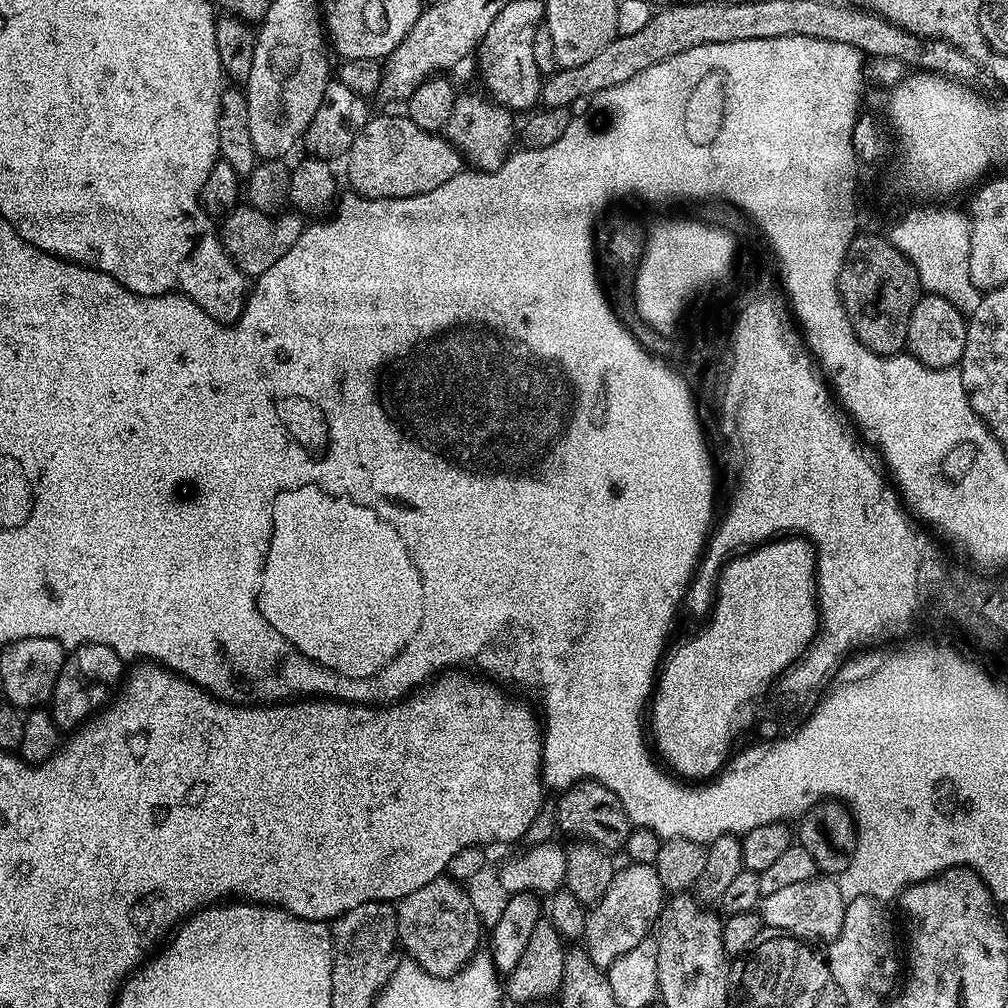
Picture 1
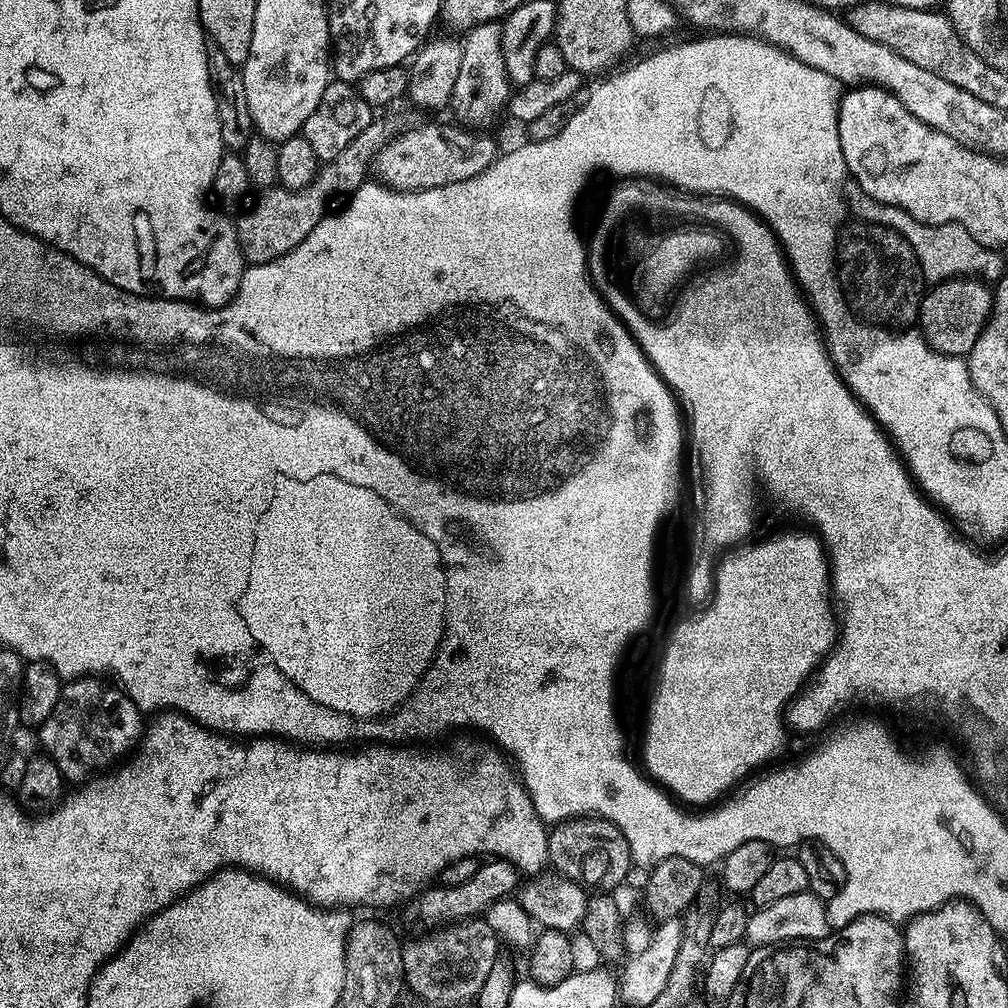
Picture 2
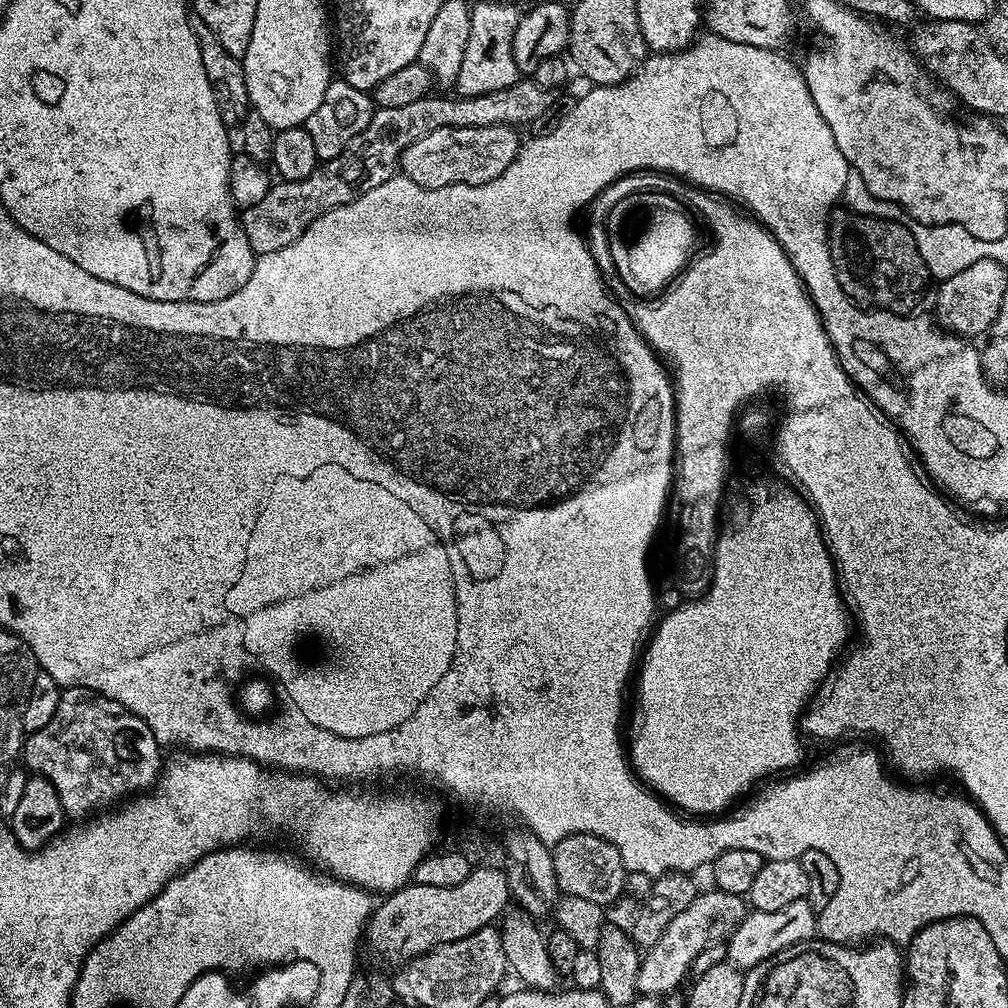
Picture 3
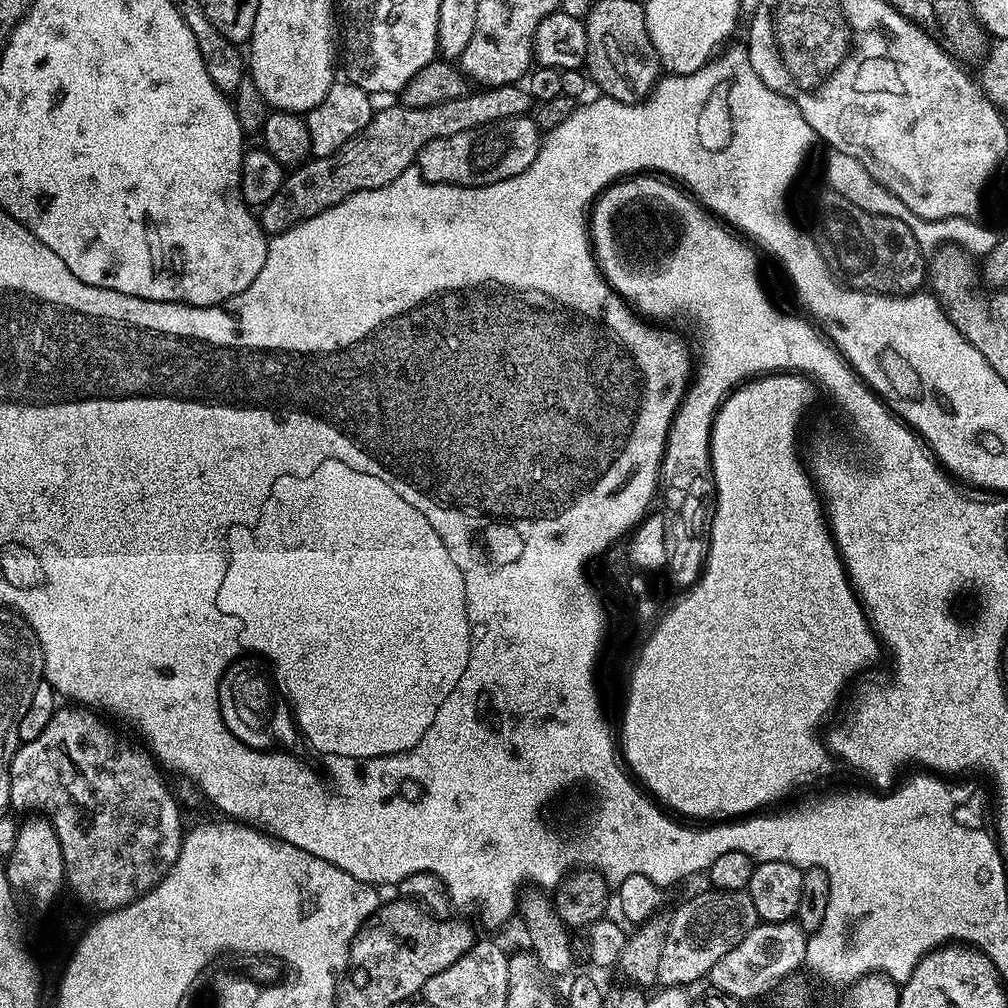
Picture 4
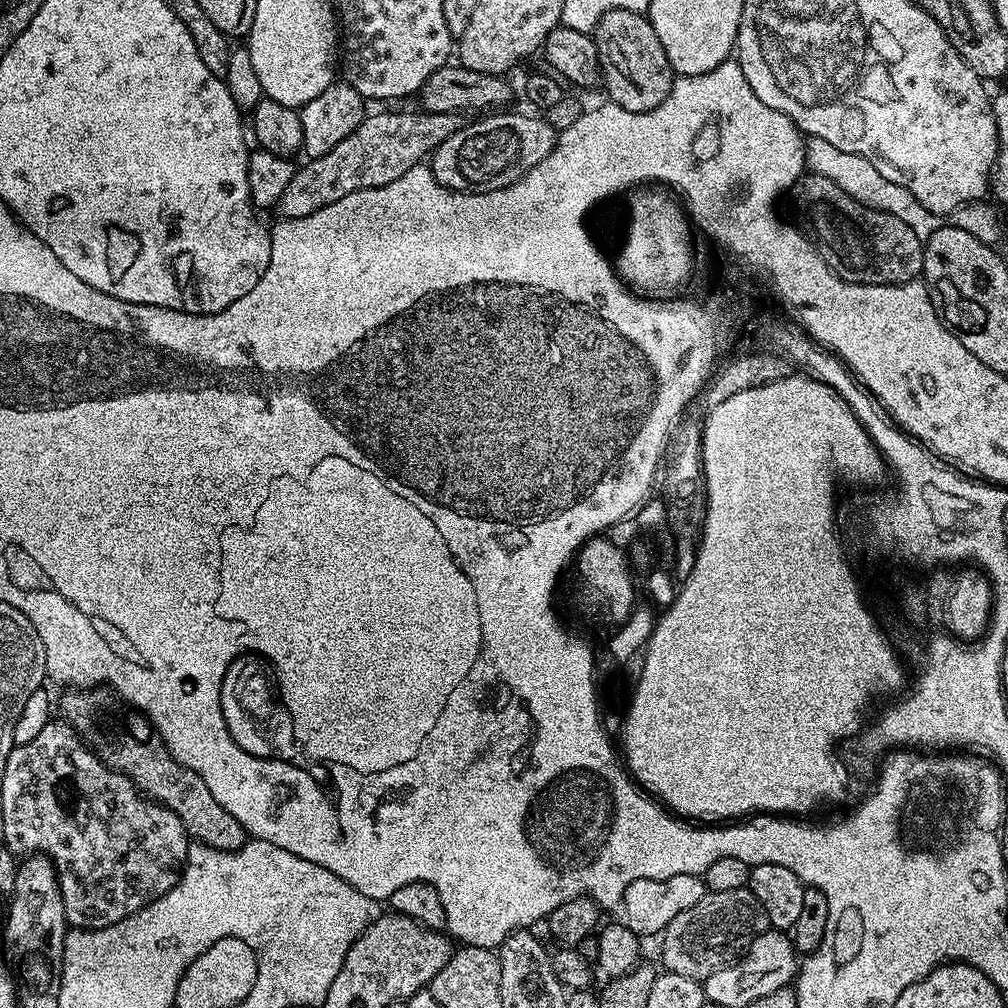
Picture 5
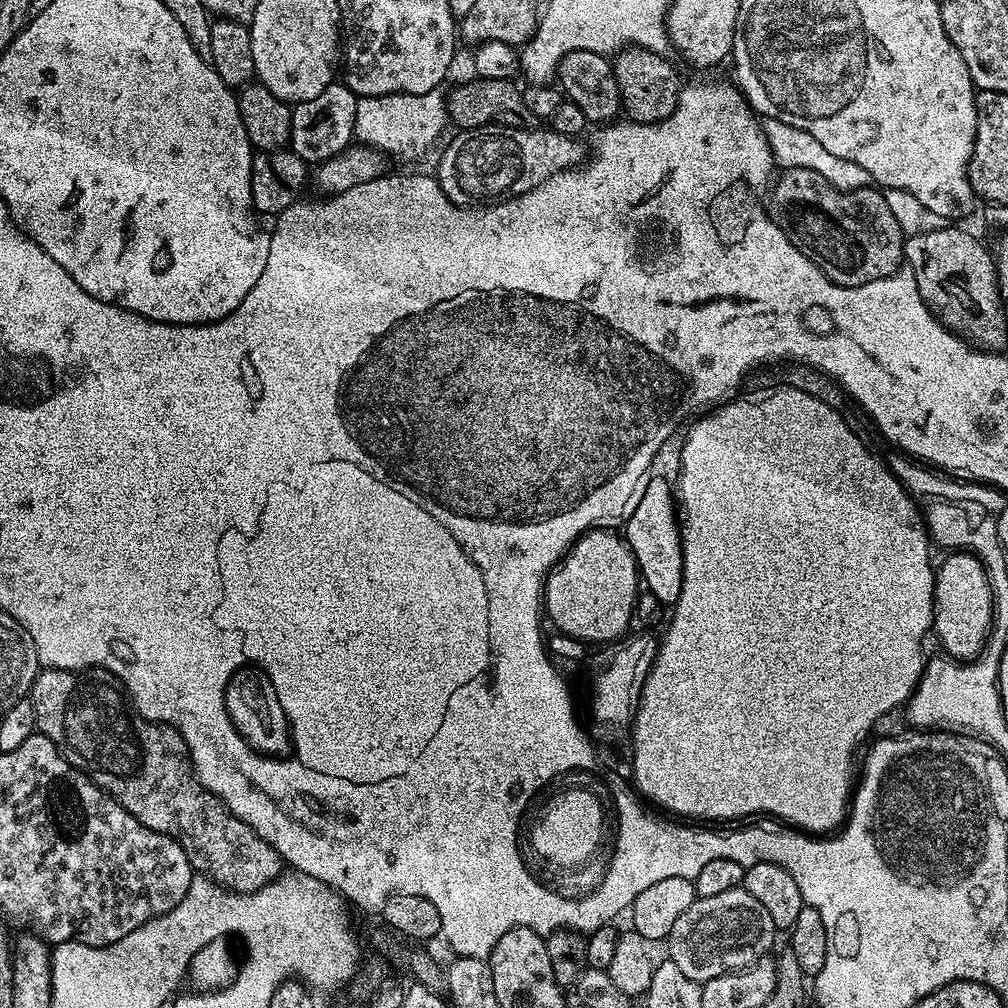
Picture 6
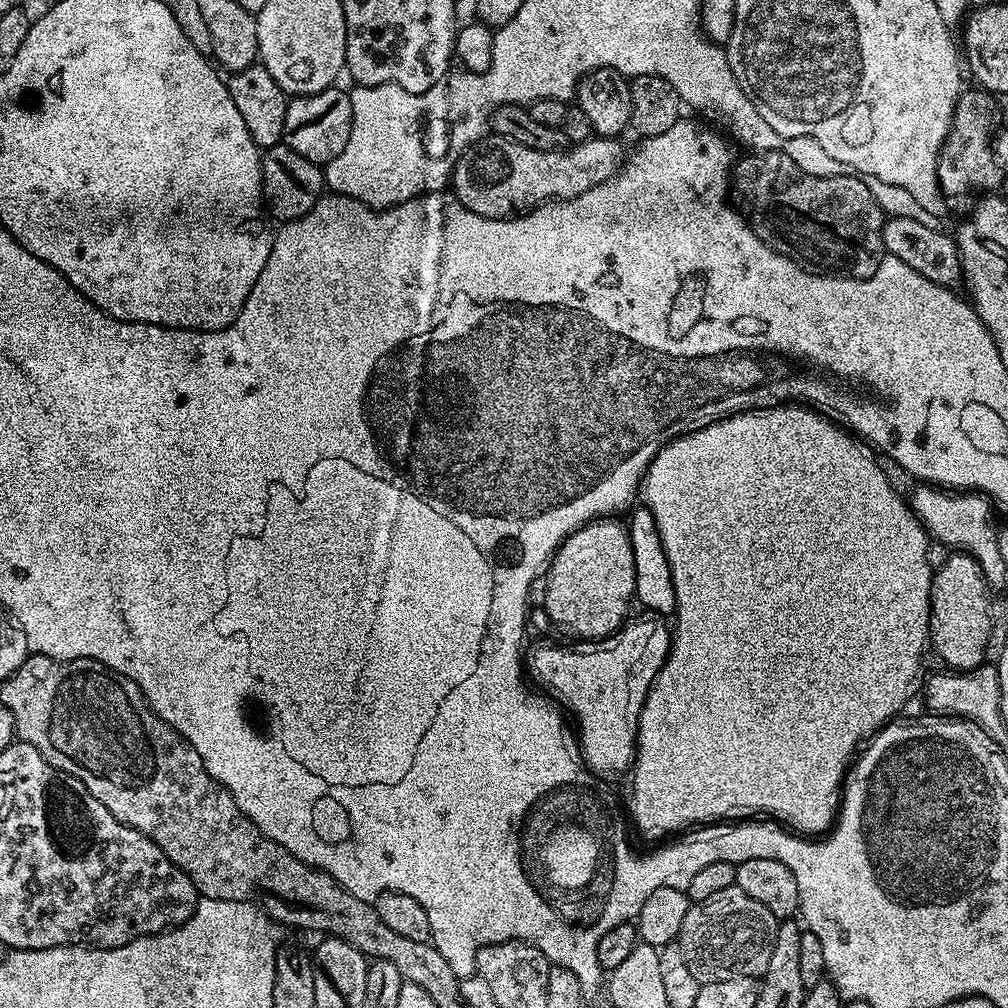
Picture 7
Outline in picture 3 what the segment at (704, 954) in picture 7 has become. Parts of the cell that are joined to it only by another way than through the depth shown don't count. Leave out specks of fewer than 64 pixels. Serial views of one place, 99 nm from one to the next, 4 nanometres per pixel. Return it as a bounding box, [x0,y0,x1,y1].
[636,890,746,998]

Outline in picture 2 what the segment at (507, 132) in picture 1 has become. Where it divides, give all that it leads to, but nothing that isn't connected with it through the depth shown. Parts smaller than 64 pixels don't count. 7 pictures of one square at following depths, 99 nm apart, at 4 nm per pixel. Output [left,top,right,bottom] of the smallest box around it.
[450,23,510,130]

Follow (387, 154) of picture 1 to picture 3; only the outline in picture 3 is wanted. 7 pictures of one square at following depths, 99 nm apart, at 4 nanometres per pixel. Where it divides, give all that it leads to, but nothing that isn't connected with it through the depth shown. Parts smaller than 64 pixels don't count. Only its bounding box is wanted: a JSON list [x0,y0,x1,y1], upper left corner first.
[399,124,522,188]

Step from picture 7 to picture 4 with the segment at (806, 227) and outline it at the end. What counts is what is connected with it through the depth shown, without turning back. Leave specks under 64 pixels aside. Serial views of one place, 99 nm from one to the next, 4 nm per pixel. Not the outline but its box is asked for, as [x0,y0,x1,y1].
[814,190,926,296]

